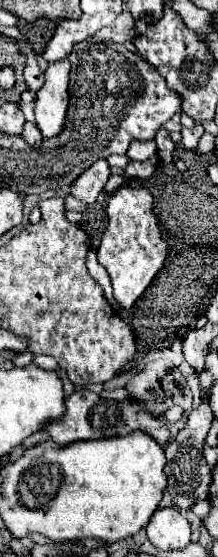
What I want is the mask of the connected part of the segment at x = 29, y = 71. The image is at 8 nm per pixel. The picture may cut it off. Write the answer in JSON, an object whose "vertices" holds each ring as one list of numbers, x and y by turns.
{"vertices":[[20,42,20,46,22,46,22,52,26,52,26,56,28,56,28,68,24,70,24,80,26,80,28,88,30,88,32,92,36,92,36,90,40,88,40,84,44,82,44,74,42,74,42,70,40,70,40,66,38,66,38,62,36,62,34,54,30,54,30,52,28,52,26,44,22,44,22,42]]}

